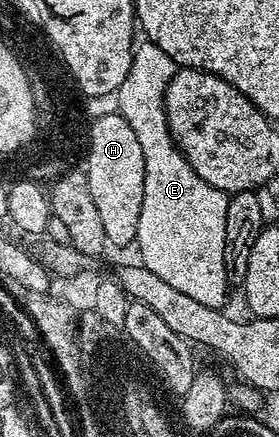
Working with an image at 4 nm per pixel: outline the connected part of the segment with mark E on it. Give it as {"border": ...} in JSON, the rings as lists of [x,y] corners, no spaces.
{"border":[[[140,39],[133,49],[129,74],[125,74],[125,82],[121,82],[117,93],[117,111],[133,126],[133,134],[141,142],[141,154],[145,154],[145,198],[135,235],[138,259],[157,278],[169,282],[181,294],[189,294],[201,306],[222,309],[229,291],[225,270],[225,214],[229,196],[202,180],[175,147],[167,125],[163,92],[176,70],[173,58],[161,46]]]}

